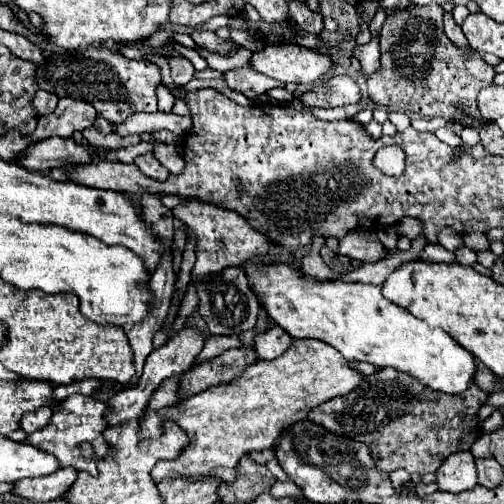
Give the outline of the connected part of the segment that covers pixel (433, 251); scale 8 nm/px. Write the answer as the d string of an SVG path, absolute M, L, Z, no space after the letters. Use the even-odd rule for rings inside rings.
M426 244L426 248L420 252L418 260L424 260L424 262L456 262L456 256L454 252L448 252L444 246L440 244Z

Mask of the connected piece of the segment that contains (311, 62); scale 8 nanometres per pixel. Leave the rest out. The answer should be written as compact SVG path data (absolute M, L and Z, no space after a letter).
M266 44L260 52L252 52L250 68L280 82L312 84L336 64L316 50L308 50L298 44Z

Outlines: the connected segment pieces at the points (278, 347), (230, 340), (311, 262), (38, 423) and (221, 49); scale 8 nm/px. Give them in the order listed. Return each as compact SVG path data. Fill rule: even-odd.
M272 326L270 330L256 336L254 350L260 360L272 360L282 356L290 344L292 344L292 338L280 326Z
M214 336L214 338L208 338L204 348L202 348L202 352L198 354L196 362L212 358L212 356L220 356L222 352L226 352L230 348L236 348L236 346L240 346L240 340L236 336Z
M316 238L316 240L312 242L312 248L310 248L310 252L304 256L300 270L304 270L304 274L312 274L312 276L316 276L316 278L342 278L342 274L332 272L332 270L324 264L324 260L320 258L320 248L322 248L322 244L325 244L324 238Z
M44 406L44 408L40 408L40 410L32 410L32 412L24 414L24 418L20 420L20 428L22 428L26 434L32 434L32 432L36 432L36 430L42 430L42 428L48 424L50 416L52 416L52 410L50 410L48 406Z
M194 30L192 32L192 40L196 42L196 46L206 48L208 52L218 52L218 54L234 54L238 50L238 46L234 42L226 42L222 38L218 38L214 32L208 30Z

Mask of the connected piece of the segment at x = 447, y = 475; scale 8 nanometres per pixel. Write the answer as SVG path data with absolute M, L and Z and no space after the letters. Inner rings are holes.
M456 452L444 460L436 472L436 482L440 490L464 492L478 484L474 456L470 452Z

